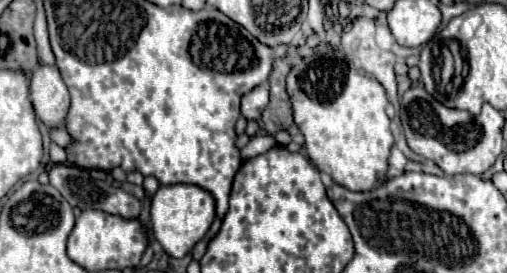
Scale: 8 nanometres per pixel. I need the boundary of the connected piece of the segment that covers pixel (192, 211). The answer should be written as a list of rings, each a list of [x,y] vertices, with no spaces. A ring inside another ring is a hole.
[[[188,183],[162,185],[152,197],[152,205],[150,205],[152,235],[172,257],[184,257],[186,253],[190,253],[194,245],[210,229],[214,217],[216,217],[216,201],[206,189],[198,185],[188,185]]]

